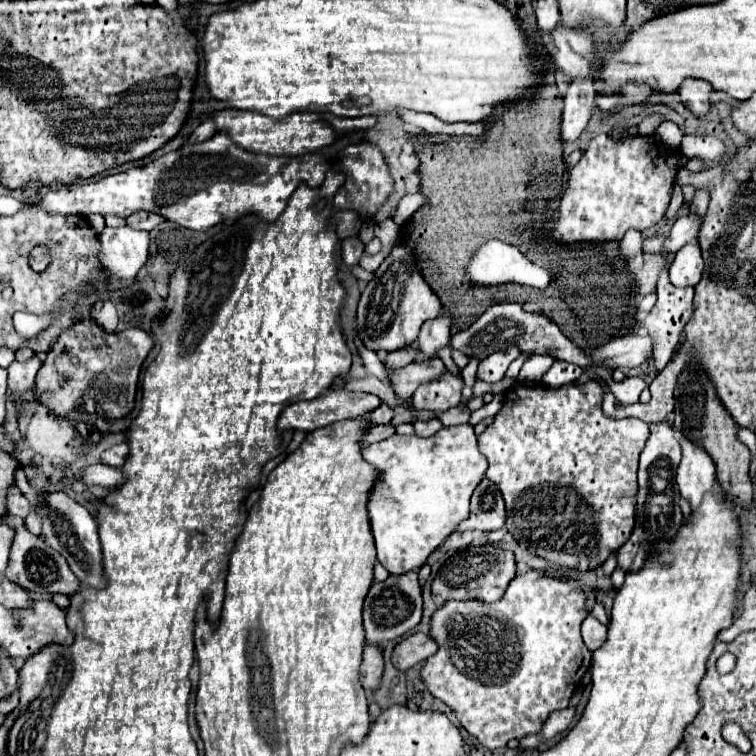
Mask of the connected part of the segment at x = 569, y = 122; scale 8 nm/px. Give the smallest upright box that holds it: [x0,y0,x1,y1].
[561,80,595,142]

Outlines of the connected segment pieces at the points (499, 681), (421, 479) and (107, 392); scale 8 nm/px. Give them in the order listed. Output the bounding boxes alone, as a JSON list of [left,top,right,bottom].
[[419,570,591,750],[363,424,487,574],[35,318,155,430]]

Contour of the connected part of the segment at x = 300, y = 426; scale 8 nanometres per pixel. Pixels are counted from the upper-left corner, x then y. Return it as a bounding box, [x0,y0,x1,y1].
[279,388,379,432]

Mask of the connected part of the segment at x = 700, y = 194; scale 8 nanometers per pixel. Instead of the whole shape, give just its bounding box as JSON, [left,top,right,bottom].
[690,188,710,217]

